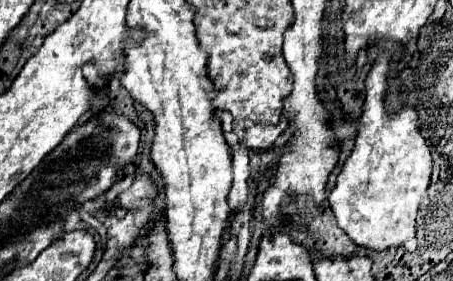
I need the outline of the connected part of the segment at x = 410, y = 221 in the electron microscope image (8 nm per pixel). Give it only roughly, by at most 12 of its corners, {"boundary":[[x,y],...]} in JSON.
{"boundary":[[379,51],[329,193],[355,245],[417,249],[433,159]]}

